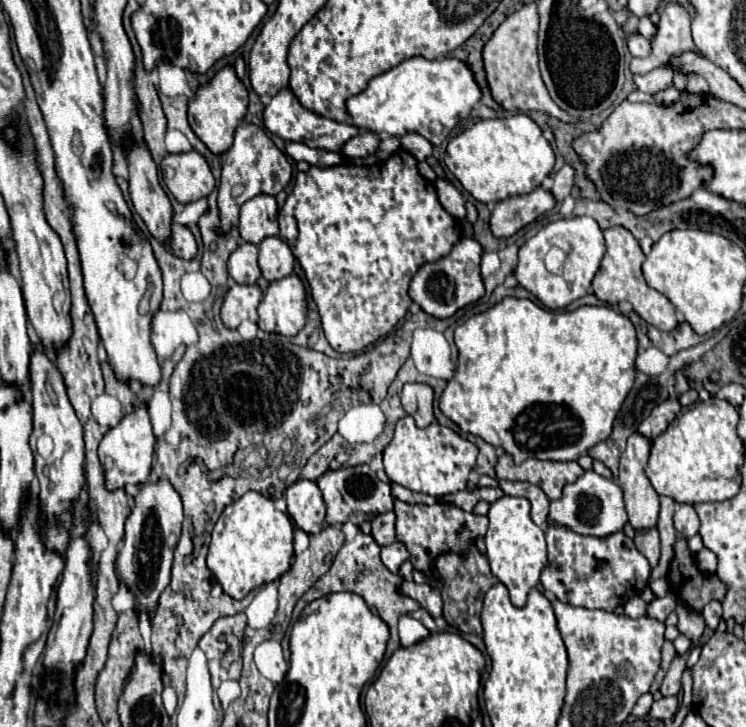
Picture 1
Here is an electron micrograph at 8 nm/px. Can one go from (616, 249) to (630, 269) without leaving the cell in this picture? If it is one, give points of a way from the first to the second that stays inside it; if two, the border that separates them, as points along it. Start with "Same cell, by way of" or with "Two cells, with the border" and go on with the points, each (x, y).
Same cell, by way of (621, 260)

